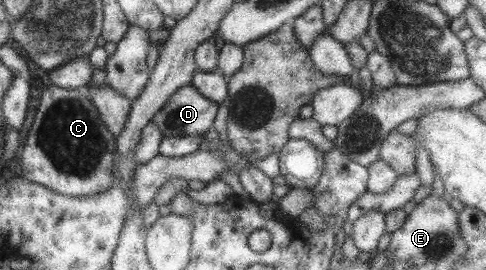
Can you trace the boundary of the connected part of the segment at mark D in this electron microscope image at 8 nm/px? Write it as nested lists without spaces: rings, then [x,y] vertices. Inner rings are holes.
[[[188,85],[169,99],[169,103],[154,116],[153,121],[161,127],[166,138],[171,138],[171,132],[173,137],[197,136],[213,128],[217,112],[219,104]],[[167,126],[171,130],[167,130]]]

